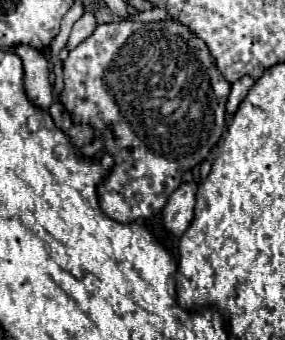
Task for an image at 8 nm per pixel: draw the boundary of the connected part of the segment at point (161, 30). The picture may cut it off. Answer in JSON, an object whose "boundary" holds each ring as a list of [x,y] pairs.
{"boundary":[[[124,19],[124,21],[118,21],[118,23],[104,23],[104,25],[98,25],[96,31],[86,41],[82,41],[76,49],[72,49],[68,59],[64,61],[64,89],[58,95],[58,99],[70,111],[74,123],[88,123],[104,137],[104,151],[108,151],[114,157],[114,161],[116,161],[116,165],[110,171],[110,175],[102,181],[102,187],[98,187],[102,211],[106,215],[110,215],[110,219],[114,219],[118,223],[132,223],[132,221],[138,221],[138,219],[148,219],[150,215],[160,211],[168,203],[170,195],[182,185],[182,173],[186,169],[192,169],[194,165],[198,165],[210,153],[212,145],[218,143],[218,139],[222,137],[228,93],[230,93],[230,83],[218,71],[218,67],[216,67],[216,63],[214,63],[214,59],[210,55],[208,45],[198,35],[194,35],[186,25],[182,25],[178,21],[140,23],[140,21]]]}

